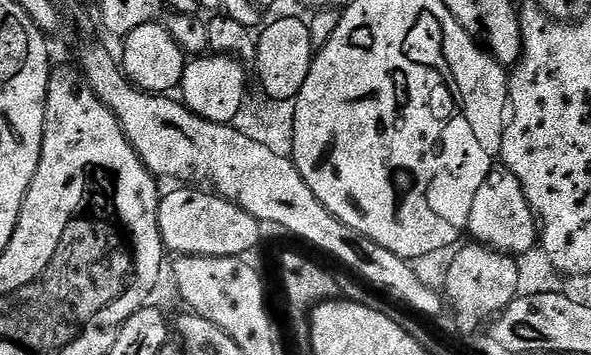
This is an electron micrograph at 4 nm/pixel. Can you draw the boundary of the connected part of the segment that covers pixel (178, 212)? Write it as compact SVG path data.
M175 186L172 192L164 191L159 202L159 229L163 239L163 247L168 253L175 252L181 256L212 256L213 258L246 257L259 244L259 239L265 231L264 225L253 214L249 214L232 200L216 194L211 190L204 190L199 186Z

